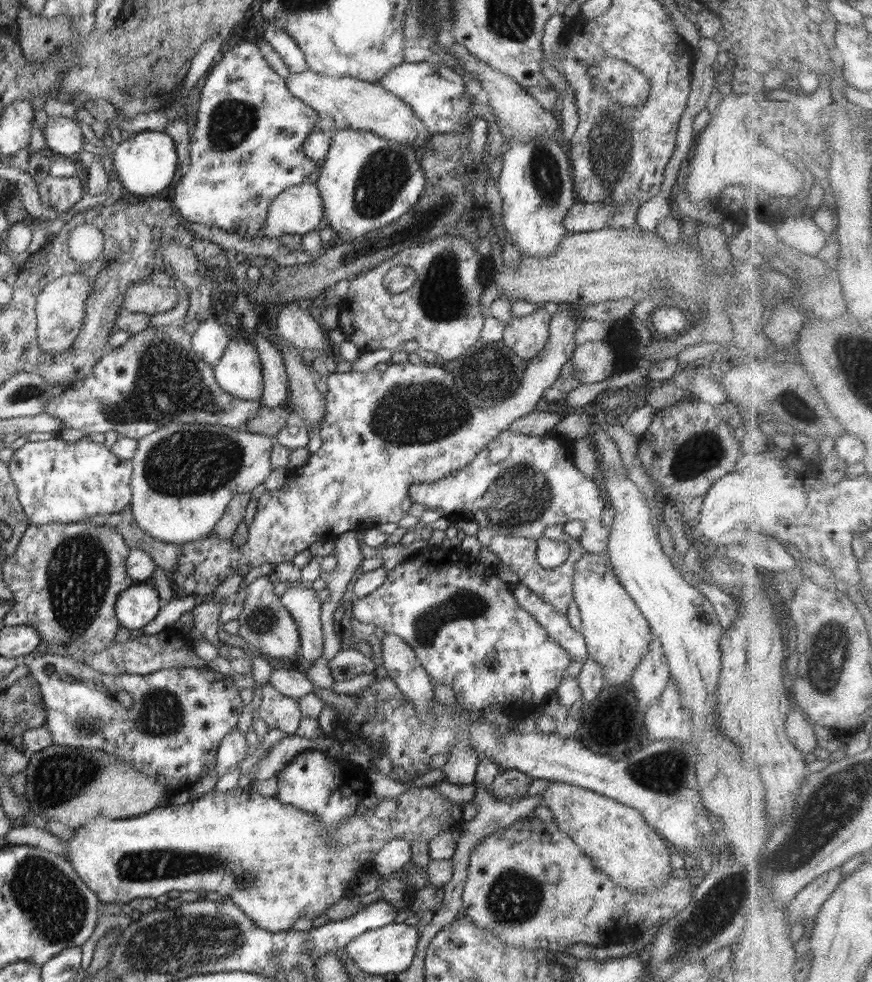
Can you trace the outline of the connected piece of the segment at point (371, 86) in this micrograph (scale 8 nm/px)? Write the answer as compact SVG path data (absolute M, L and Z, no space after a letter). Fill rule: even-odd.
M309 69L304 72L292 73L285 78L288 90L305 105L314 109L319 116L330 116L333 123L333 130L364 130L380 135L386 140L404 144L410 148L421 151L427 144L427 140L431 136L427 131L426 125L420 120L403 100L382 88L378 83L366 82L352 77L328 77Z

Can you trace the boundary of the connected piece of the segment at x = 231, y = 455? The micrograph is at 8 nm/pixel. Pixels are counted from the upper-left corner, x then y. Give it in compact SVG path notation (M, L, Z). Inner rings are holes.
M174 422L137 441L138 450L131 461L130 481L133 494L130 507L134 520L152 538L177 545L200 540L222 526L226 507L234 496L264 484L273 471L271 450L276 438L246 430L197 422Z

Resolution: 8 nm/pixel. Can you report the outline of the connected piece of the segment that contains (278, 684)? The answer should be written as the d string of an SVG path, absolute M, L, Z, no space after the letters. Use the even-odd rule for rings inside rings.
M296 666L273 668L268 680L280 694L296 701L313 692L313 685Z

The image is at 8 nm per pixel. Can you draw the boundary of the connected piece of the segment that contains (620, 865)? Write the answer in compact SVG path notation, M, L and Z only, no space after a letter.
M550 782L544 792L537 795L552 811L553 821L559 829L566 833L592 860L595 865L603 870L617 885L632 889L635 893L642 894L672 878L670 871L670 856L678 852L677 848L660 836L636 810L604 795L596 794L592 790L582 788L565 782Z

